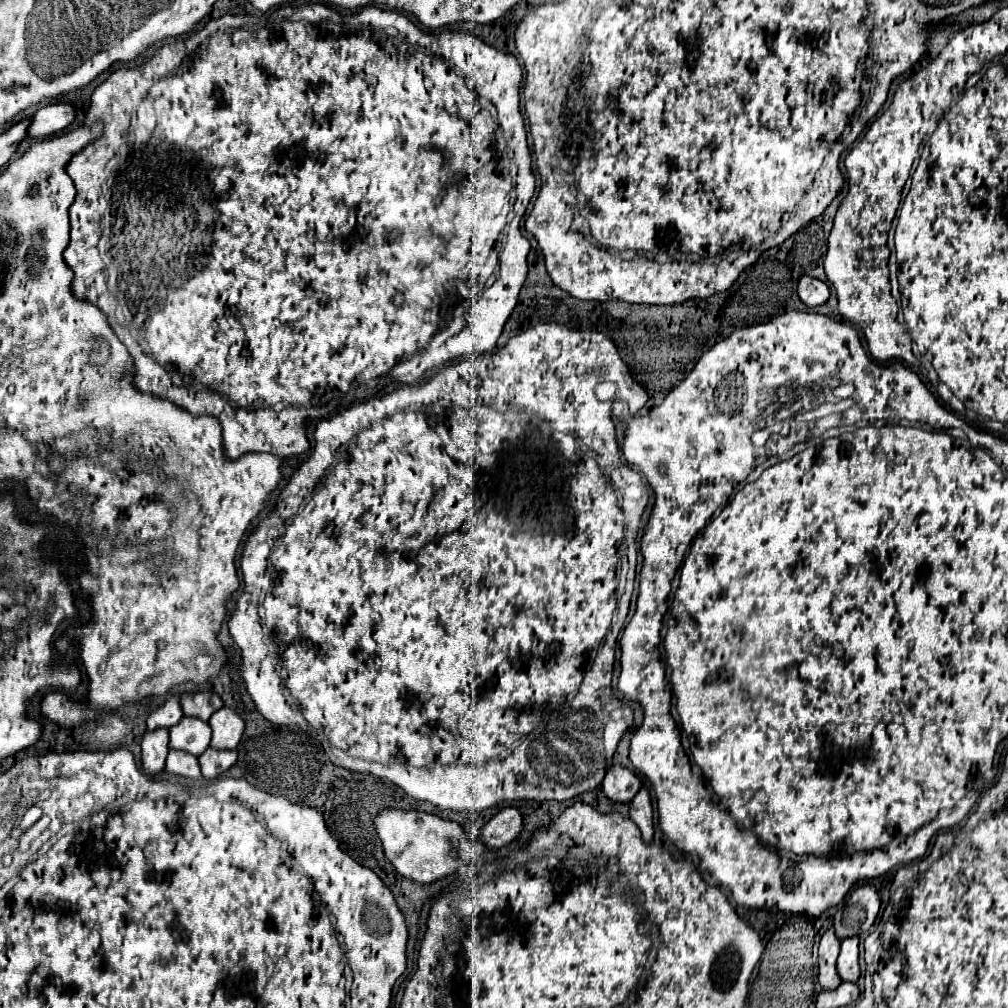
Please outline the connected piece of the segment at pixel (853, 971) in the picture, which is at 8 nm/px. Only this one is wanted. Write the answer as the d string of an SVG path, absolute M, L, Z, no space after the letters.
M848 937L840 945L840 955L838 955L838 975L842 981L856 983L860 977L860 965L858 965L858 937Z

